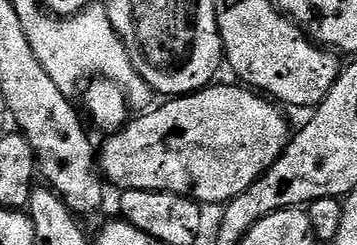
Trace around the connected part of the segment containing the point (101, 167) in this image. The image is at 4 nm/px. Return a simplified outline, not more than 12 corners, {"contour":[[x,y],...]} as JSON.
{"contour":[[244,85],[169,98],[107,136],[126,191],[227,205],[287,149]]}

